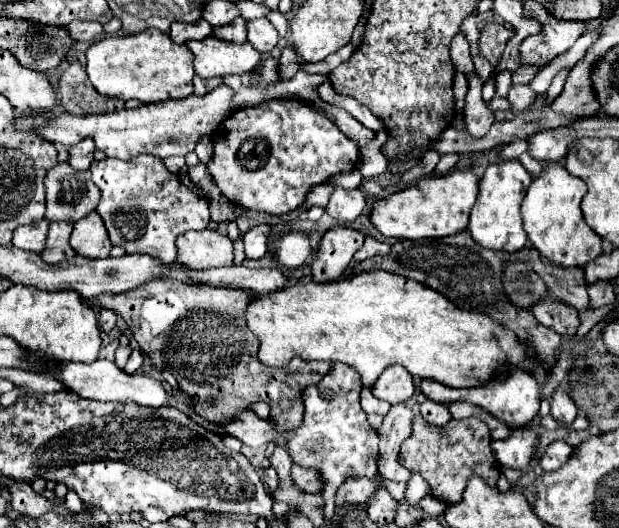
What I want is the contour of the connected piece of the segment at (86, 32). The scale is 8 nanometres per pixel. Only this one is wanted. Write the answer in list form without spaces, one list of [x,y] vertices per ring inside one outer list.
[[[74,20],[74,24],[68,24],[68,32],[78,42],[96,42],[96,40],[104,38],[102,24],[96,24],[96,22]]]

